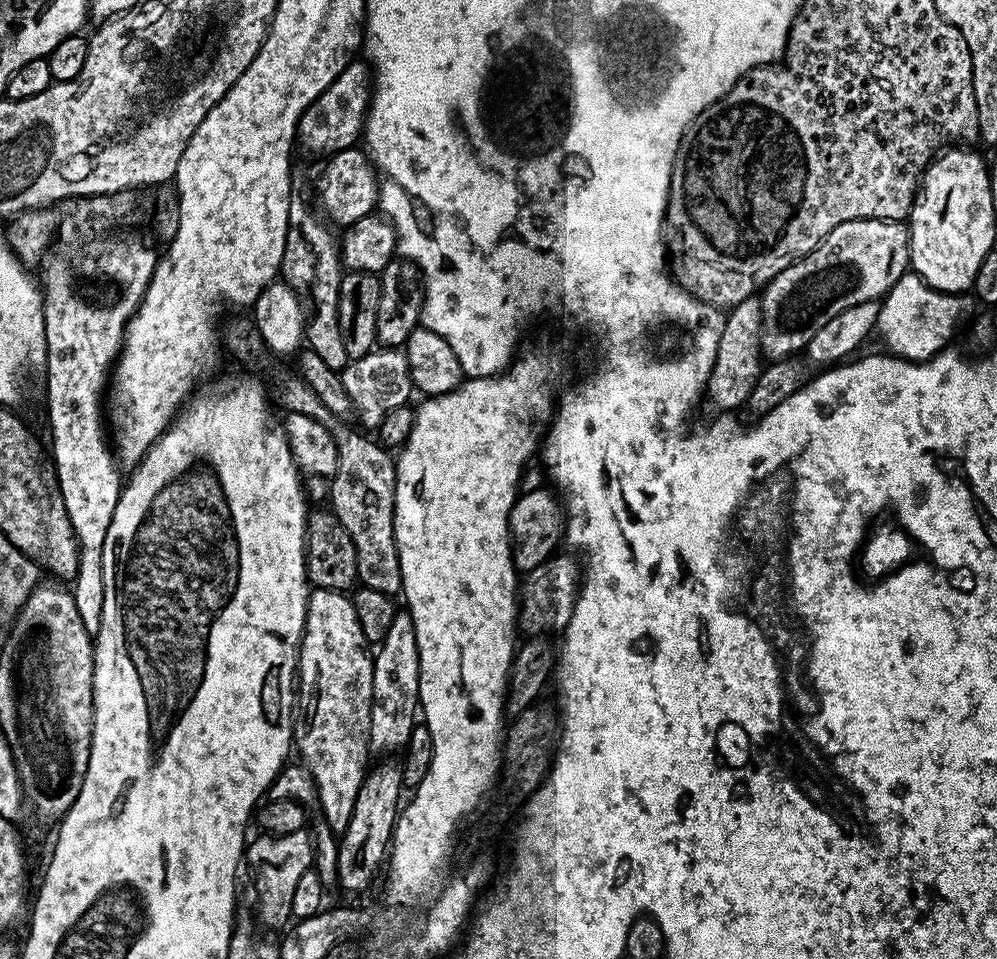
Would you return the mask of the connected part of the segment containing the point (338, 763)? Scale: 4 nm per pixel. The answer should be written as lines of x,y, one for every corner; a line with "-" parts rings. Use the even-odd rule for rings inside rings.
312,588
308,593
304,637
300,639
298,661
300,712
298,708
298,715
294,720
294,748
297,753
300,751
299,759
312,774
318,808
324,811
321,812
322,818
336,834
344,832
350,822
354,798
358,798
358,790
369,767
368,731
372,713
373,659
373,653
370,651
367,638
362,634
362,626
358,622
358,614
351,599
345,593
335,592
329,588

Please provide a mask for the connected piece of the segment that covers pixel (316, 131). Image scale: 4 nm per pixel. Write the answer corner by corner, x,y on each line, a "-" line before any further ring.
357,58
338,74
338,78
302,115
296,127
296,140
312,156
327,157
333,152
357,147
364,131
364,117
372,102
373,73
363,59

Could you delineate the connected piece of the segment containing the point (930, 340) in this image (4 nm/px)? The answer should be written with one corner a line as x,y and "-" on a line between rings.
904,273
883,297
880,304
877,333
881,334
891,355
911,363
925,363
941,353
953,336
958,324
976,307
975,299
968,294
939,292
930,287
919,275

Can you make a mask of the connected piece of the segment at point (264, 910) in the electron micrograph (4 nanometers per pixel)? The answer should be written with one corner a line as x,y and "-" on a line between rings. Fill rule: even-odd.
307,831
275,838
268,834
260,834
253,844
251,841
247,845
246,864
254,873
258,890
254,912
259,923
264,923
268,928
283,929
293,919
294,889
298,887
302,874
306,874
313,867
313,837

